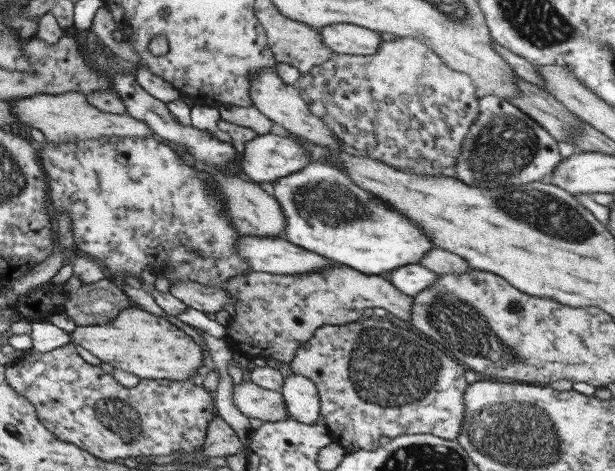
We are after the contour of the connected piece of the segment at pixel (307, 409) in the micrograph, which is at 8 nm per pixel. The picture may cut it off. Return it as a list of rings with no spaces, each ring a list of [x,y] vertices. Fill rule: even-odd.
[[[292,373],[283,379],[280,391],[290,419],[310,425],[319,420],[319,394],[308,378]]]

